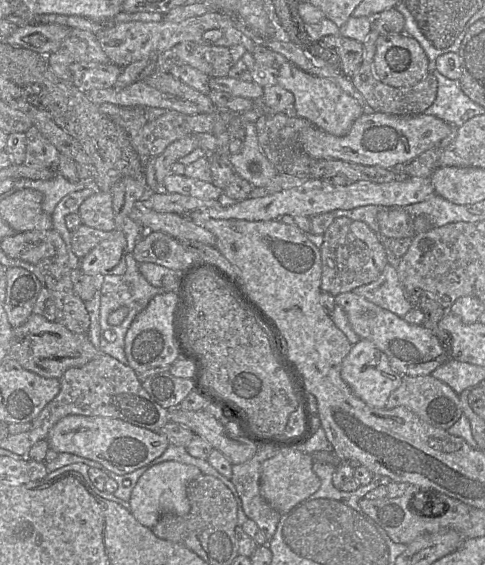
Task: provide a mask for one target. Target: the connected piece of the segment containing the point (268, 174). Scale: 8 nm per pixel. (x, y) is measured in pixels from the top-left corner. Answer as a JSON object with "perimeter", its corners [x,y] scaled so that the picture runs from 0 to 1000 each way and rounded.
{"perimeter":[[[526,218],[505,221],[499,260],[491,271],[476,273],[472,283],[482,304],[524,331],[548,331],[573,308],[534,257]]]}

